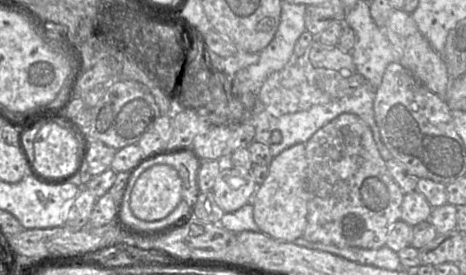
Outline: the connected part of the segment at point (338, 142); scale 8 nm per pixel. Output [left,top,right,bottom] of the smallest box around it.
[302,113,405,247]

